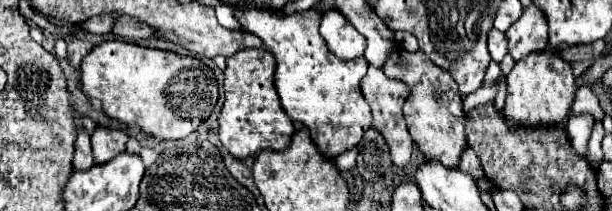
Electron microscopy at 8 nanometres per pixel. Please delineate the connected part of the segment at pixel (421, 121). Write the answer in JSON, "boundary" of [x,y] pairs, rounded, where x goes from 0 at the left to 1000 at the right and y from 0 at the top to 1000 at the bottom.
{"boundary":[[[647,227],[637,265],[634,303],[624,322],[637,370],[647,370],[670,417],[670,455],[660,483],[660,559],[673,664],[683,682],[686,720],[696,758],[716,758],[722,787],[735,806],[748,806],[755,720],[765,701],[761,626],[758,626],[758,521],[755,521],[755,445],[745,417],[745,389],[725,322],[712,313],[693,246],[667,256],[657,227]]]}

